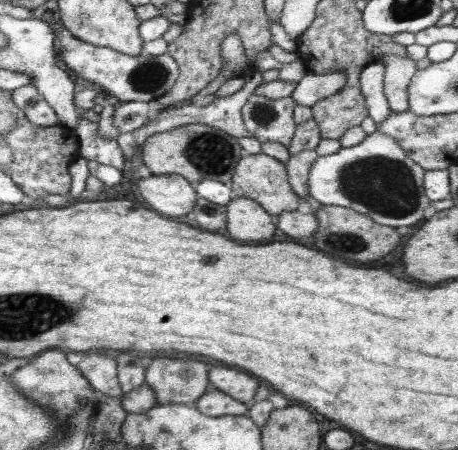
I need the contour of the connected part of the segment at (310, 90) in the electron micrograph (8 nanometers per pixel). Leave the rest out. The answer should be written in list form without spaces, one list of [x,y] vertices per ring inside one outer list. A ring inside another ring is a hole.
[[[330,71],[323,75],[308,72],[297,82],[290,97],[298,105],[314,106],[318,100],[342,90],[346,82],[344,71]]]

